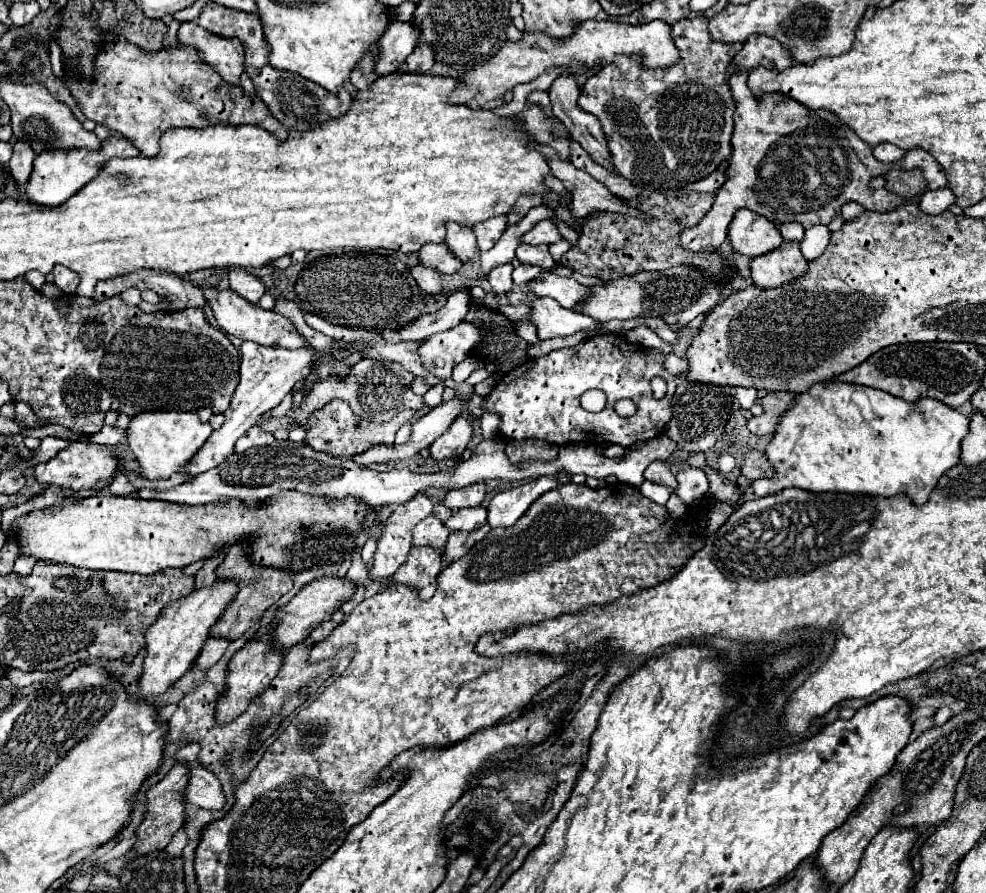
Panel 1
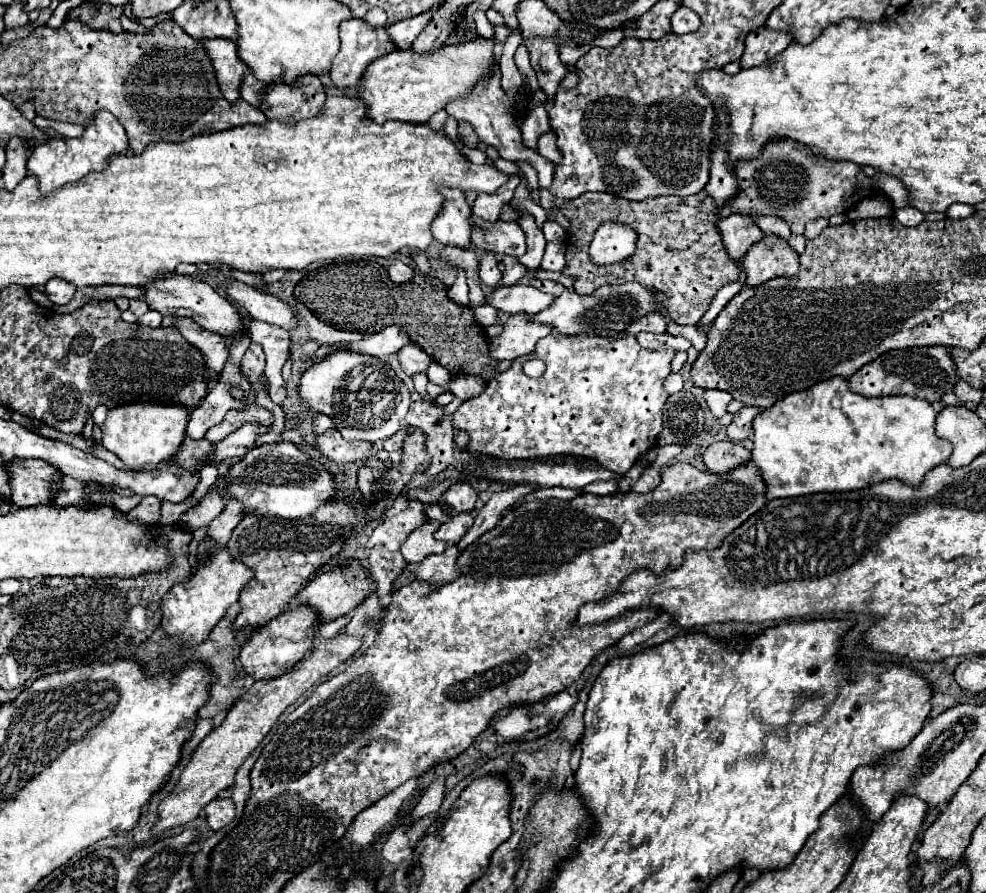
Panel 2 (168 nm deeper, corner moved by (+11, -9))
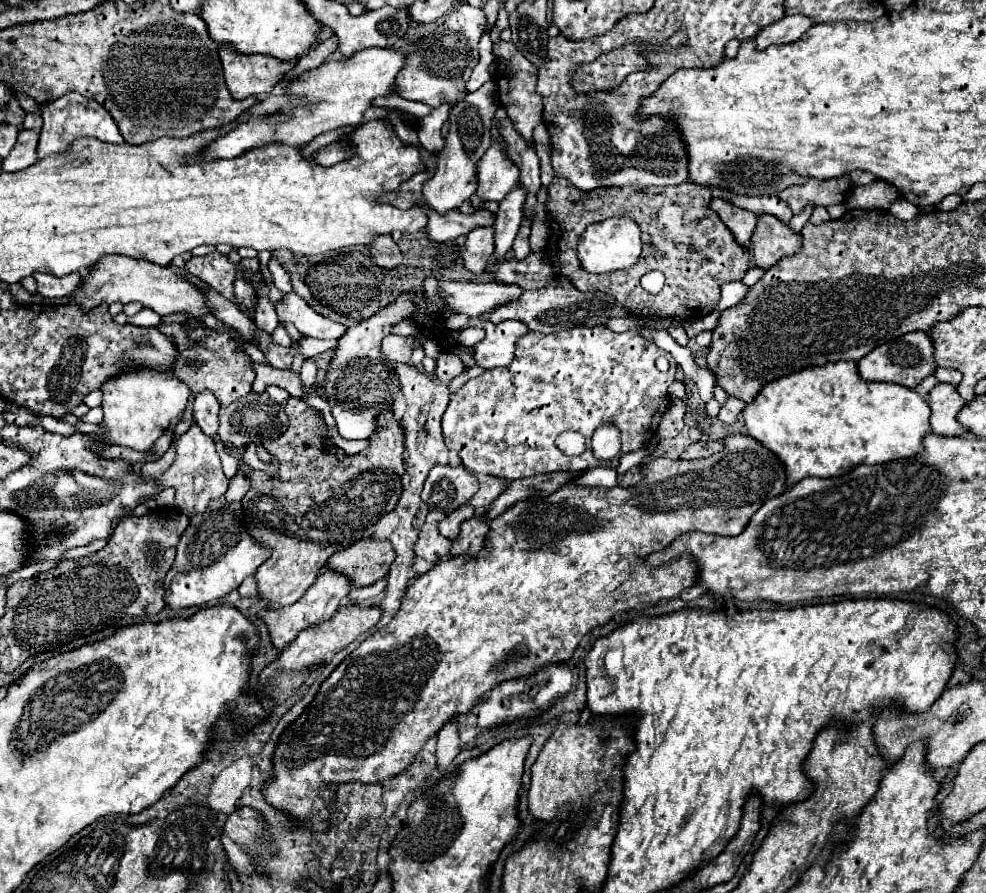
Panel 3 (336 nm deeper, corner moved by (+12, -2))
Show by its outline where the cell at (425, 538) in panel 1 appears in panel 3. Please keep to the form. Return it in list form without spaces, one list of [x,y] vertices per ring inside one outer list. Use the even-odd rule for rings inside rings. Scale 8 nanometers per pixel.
[[[424,523],[418,533],[418,541],[414,543],[414,555],[430,563],[438,563],[448,555],[448,549],[450,541],[440,535],[438,523]]]

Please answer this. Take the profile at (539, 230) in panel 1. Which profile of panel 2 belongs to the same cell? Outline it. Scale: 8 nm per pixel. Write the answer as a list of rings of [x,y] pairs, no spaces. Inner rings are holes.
[[[473,214],[469,216],[471,224],[471,244],[475,248],[489,248],[495,254],[521,256],[525,254],[525,234],[517,222],[497,220],[493,226],[485,226],[485,222],[477,222]]]

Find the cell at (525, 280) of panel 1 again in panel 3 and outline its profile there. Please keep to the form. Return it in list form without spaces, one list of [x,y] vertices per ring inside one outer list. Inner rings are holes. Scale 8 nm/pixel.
[[[522,219],[520,231],[518,231],[518,235],[516,235],[516,239],[514,239],[514,247],[512,247],[514,259],[522,261],[522,259],[526,259],[526,257],[530,255],[530,243],[528,243],[528,237],[530,237],[530,221],[528,221],[528,219]]]

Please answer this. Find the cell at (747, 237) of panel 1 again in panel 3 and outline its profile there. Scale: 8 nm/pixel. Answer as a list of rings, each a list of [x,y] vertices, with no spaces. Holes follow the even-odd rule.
[[[718,197],[712,199],[710,207],[712,207],[712,211],[718,213],[722,223],[732,231],[734,239],[742,247],[746,247],[750,237],[752,237],[752,233],[754,233],[754,227],[756,227],[756,215],[746,211],[746,209],[736,207],[736,205],[732,205],[732,203],[724,201],[724,199],[718,199]]]

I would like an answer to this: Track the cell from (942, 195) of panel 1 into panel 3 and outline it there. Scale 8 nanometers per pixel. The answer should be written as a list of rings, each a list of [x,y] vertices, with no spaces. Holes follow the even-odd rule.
[[[896,199],[892,205],[890,205],[890,209],[888,209],[896,219],[900,219],[900,221],[912,221],[914,217],[916,217],[916,213],[918,213],[918,207],[914,207],[912,203],[908,203],[906,199]]]

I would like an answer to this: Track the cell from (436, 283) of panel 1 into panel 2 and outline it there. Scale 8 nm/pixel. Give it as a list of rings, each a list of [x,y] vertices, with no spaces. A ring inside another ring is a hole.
[[[395,258],[391,262],[391,266],[387,268],[387,274],[389,274],[391,282],[395,282],[395,284],[403,284],[403,282],[409,282],[413,278],[413,270],[407,264],[403,264],[399,258]]]

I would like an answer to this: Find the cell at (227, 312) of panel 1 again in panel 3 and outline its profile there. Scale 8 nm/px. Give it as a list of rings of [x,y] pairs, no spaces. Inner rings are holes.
[[[108,255],[108,259],[100,259],[100,265],[96,265],[90,275],[86,277],[84,289],[74,291],[76,301],[84,307],[84,311],[100,305],[100,303],[128,303],[128,301],[140,301],[144,307],[160,313],[160,315],[172,315],[172,313],[186,313],[194,319],[200,319],[210,313],[208,299],[200,287],[190,283],[186,277],[172,273],[168,267],[160,267],[156,263],[150,263],[146,259],[132,259],[132,257],[120,257],[120,255]]]

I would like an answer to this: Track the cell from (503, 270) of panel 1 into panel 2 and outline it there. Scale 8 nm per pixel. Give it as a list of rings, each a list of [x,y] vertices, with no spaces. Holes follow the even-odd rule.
[[[487,252],[487,254],[481,256],[481,272],[479,272],[479,278],[481,278],[483,284],[487,284],[487,286],[497,286],[499,284],[501,272],[499,272],[497,264],[499,264],[499,260],[497,260],[495,254]]]

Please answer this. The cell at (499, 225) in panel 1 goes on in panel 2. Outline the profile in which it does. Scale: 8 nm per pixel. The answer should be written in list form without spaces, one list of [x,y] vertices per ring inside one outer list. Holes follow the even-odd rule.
[[[511,174],[509,182],[505,186],[501,186],[495,194],[479,194],[475,204],[473,204],[473,214],[483,218],[483,220],[499,220],[499,212],[505,204],[509,204],[509,200],[515,194],[515,188],[519,186],[519,176]]]

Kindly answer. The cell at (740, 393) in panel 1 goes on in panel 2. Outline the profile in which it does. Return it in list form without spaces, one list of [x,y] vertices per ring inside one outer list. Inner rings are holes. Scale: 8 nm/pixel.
[[[705,390],[705,402],[709,406],[709,410],[721,418],[725,414],[725,406],[731,402],[733,398],[729,396],[729,392],[723,392],[723,390]]]

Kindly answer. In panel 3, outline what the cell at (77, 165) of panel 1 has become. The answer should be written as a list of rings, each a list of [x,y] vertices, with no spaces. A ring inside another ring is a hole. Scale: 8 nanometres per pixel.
[[[68,93],[56,99],[54,103],[46,103],[42,107],[42,119],[44,119],[44,127],[40,131],[40,141],[38,141],[38,159],[44,159],[56,153],[66,153],[72,147],[72,143],[80,137],[94,137],[110,143],[124,143],[124,137],[120,135],[120,129],[114,123],[112,115],[104,107],[100,107],[100,103],[80,93]]]

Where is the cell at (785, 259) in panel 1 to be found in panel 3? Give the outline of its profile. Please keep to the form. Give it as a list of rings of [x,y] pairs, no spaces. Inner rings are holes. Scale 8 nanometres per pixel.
[[[760,215],[750,239],[750,251],[756,267],[770,269],[782,257],[796,255],[802,249],[802,237],[774,215]]]

